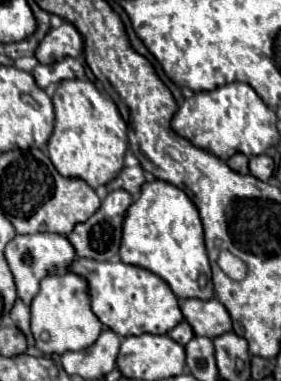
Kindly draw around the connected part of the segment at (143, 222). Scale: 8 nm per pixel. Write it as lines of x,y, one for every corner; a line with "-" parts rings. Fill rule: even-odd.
146,182
140,196
128,208
124,218
120,258
124,264
134,264
160,276
172,288
178,300
214,298
214,286
208,276
210,264
204,248
204,230
198,210
184,190
168,182

